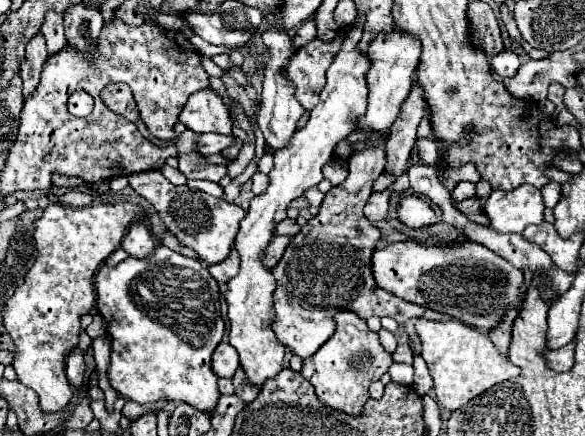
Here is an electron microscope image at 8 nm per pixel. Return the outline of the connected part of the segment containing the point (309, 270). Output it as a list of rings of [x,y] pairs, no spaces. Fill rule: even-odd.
[[[385,140],[371,142],[371,146],[353,152],[349,158],[349,176],[325,194],[319,214],[311,218],[299,234],[295,234],[281,262],[273,268],[273,276],[277,280],[277,290],[273,294],[273,332],[279,342],[301,360],[309,360],[333,336],[333,314],[341,310],[353,310],[361,318],[391,316],[399,324],[405,324],[409,318],[453,320],[447,314],[403,302],[401,298],[377,288],[373,280],[371,254],[381,238],[381,232],[363,216],[363,206],[373,192],[373,180],[383,174],[383,170]]]

